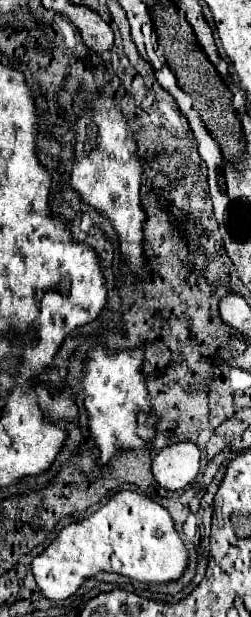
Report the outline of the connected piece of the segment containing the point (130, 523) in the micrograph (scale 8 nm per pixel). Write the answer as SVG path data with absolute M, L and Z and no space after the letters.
M122 490L122 492L114 494L92 516L84 518L82 522L72 522L72 524L64 526L62 532L52 540L52 544L46 546L44 552L32 560L30 566L32 566L34 580L44 598L66 600L74 592L78 592L78 588L84 584L84 580L94 578L98 572L116 572L116 574L130 576L144 584L178 582L188 566L188 548L180 540L180 536L174 528L174 520L164 506L160 506L158 502L150 500L148 496L144 496L140 492Z

